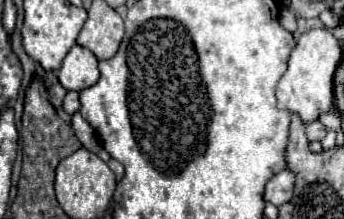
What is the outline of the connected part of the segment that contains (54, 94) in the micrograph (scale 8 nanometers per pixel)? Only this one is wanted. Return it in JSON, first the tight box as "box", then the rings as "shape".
{"box":[48,83,66,109],"shape":[[[60,83],[48,87],[48,101],[50,101],[56,109],[62,107],[62,99],[64,99],[64,95],[66,95],[66,89],[62,89]]]}

